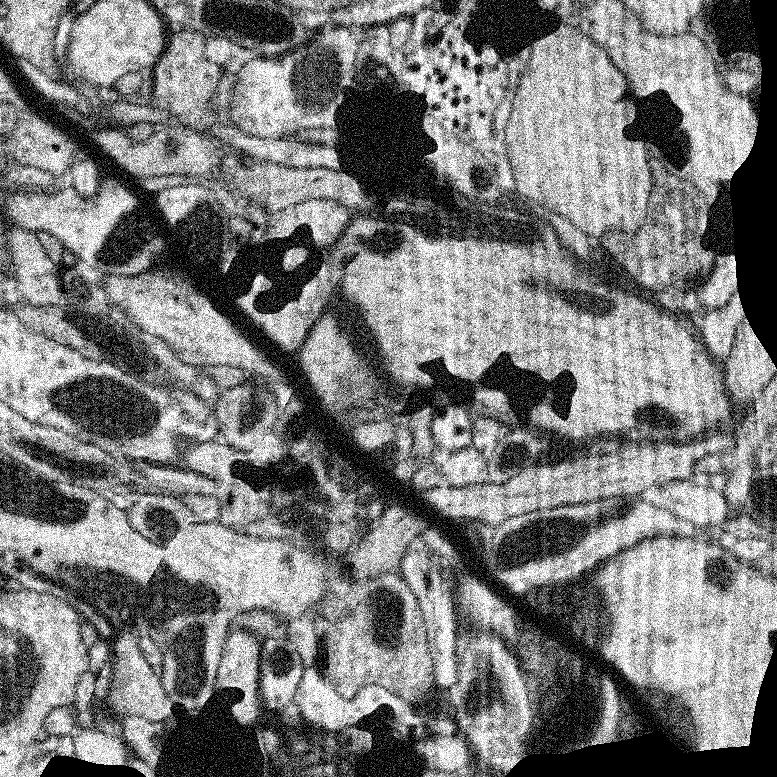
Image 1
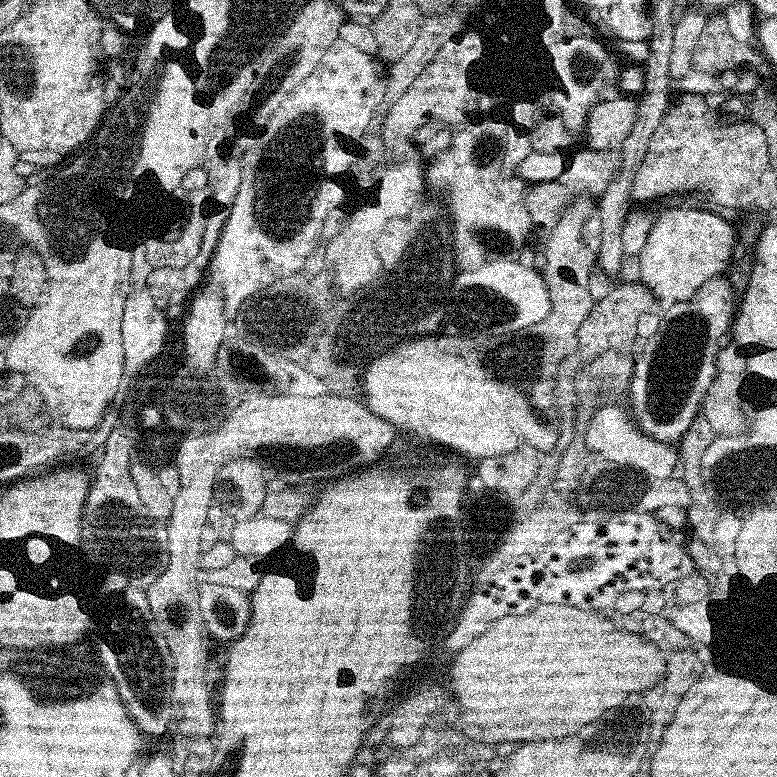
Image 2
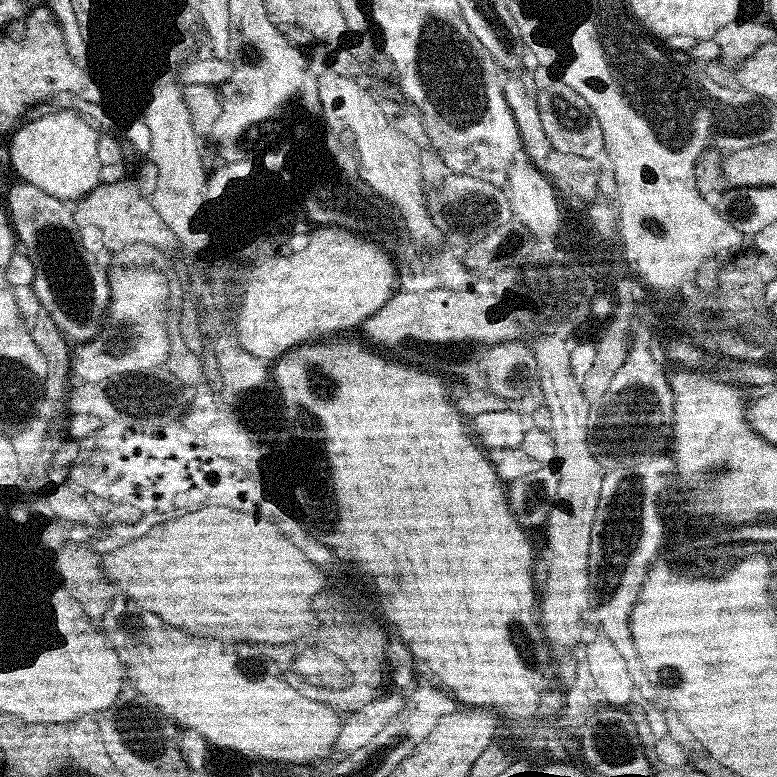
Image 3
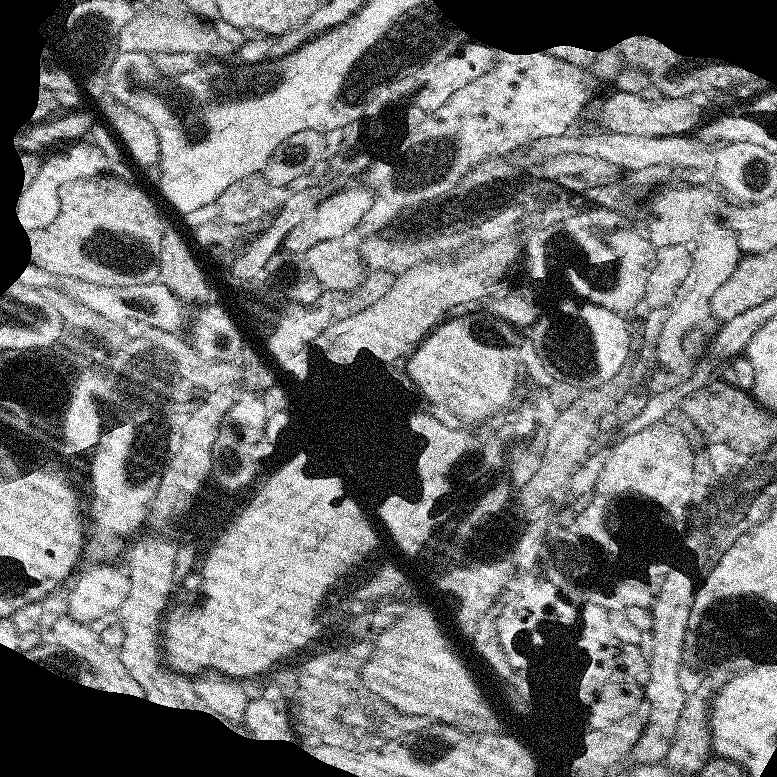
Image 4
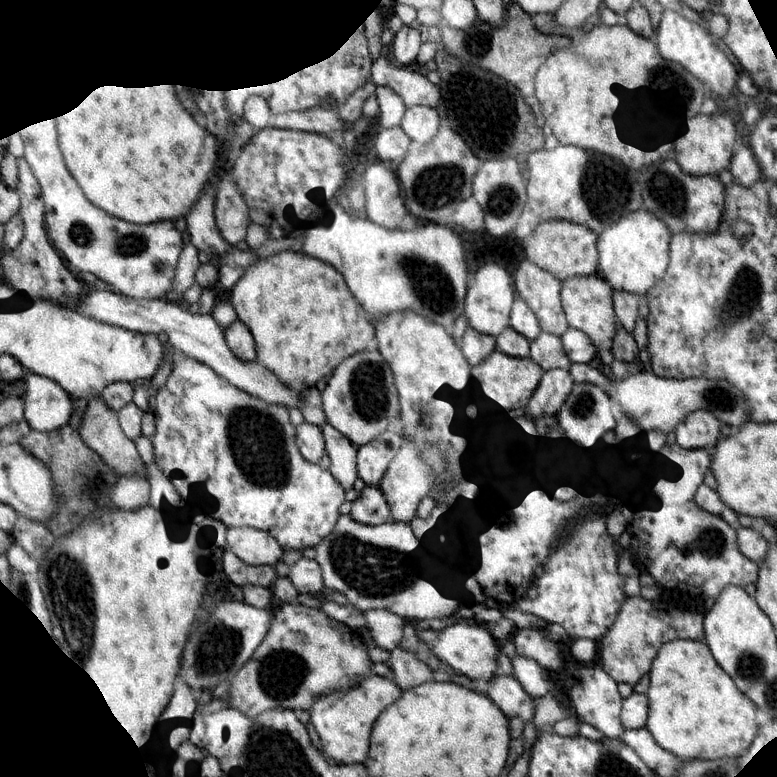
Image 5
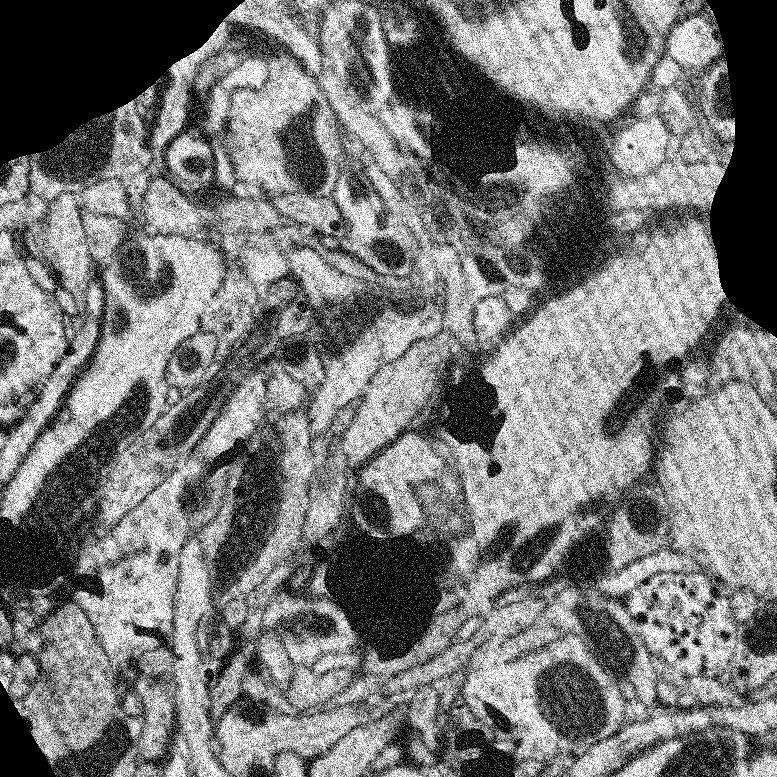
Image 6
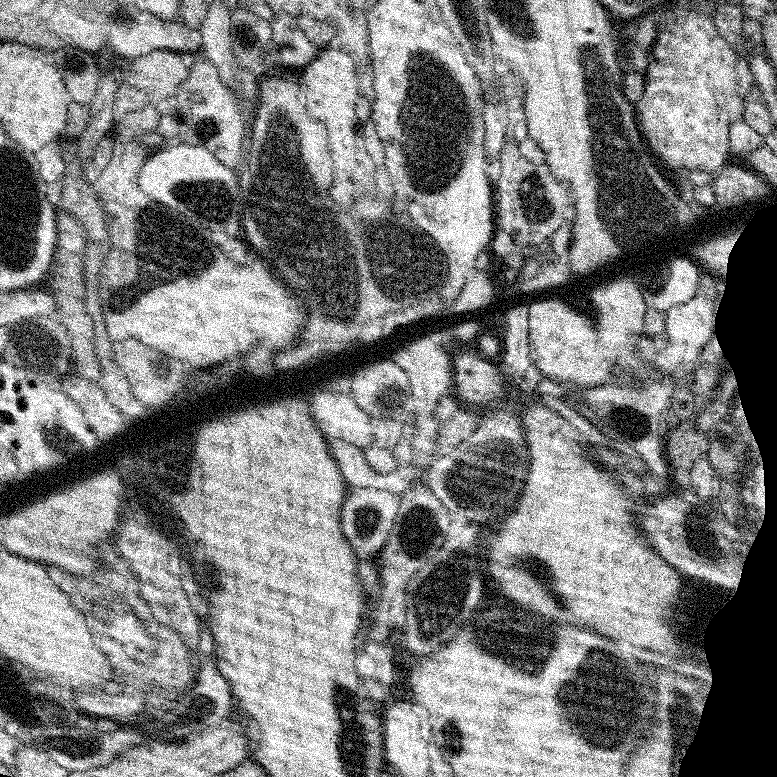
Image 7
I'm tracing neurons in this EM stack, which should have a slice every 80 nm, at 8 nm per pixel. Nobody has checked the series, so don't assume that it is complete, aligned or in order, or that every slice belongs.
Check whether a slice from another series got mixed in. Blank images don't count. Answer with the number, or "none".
5

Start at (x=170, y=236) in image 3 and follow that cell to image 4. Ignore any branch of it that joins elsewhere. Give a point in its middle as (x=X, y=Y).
(x=725, y=414)

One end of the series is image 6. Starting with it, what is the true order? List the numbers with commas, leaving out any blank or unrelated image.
6, 4, 1, 3, 2, 7

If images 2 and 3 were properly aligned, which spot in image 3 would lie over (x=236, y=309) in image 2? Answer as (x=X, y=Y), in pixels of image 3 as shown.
(x=506, y=198)

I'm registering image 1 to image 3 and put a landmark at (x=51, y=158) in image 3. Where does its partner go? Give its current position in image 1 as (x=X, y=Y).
(x=125, y=26)

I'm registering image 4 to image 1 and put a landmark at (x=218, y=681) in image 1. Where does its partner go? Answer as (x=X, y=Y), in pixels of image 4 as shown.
(x=118, y=102)

